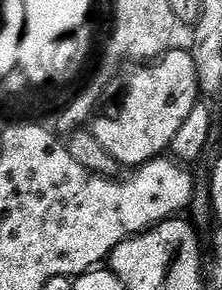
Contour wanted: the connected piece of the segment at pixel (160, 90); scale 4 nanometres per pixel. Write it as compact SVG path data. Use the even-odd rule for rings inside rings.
M171 49L150 65L136 66L127 79L127 95L123 95L107 112L96 114L89 123L93 137L124 168L134 169L170 152L173 137L185 125L185 117L193 113L201 92L197 65L190 50Z

